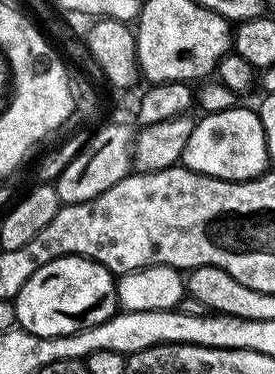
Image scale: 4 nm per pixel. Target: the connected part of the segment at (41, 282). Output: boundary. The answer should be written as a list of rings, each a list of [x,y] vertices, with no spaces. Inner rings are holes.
[[[81,255],[51,259],[16,294],[16,322],[23,330],[38,337],[73,335],[117,314],[116,284],[112,272],[93,259]]]

